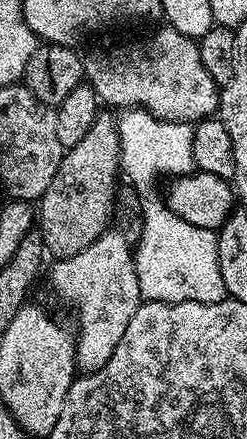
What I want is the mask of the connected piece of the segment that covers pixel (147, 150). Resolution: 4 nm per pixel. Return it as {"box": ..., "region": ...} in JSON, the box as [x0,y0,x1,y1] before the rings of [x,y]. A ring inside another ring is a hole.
{"box":[117,109,194,195],"region":[[[121,109],[117,117],[121,140],[121,168],[124,176],[145,195],[164,173],[170,178],[194,172],[193,125],[187,121],[159,121],[145,109]]]}

